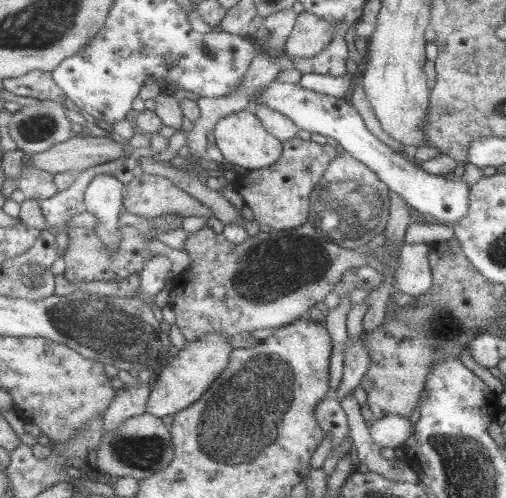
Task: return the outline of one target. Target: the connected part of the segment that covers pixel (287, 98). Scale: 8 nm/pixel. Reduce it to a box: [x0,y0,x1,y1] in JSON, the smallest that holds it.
[252,80,469,225]

